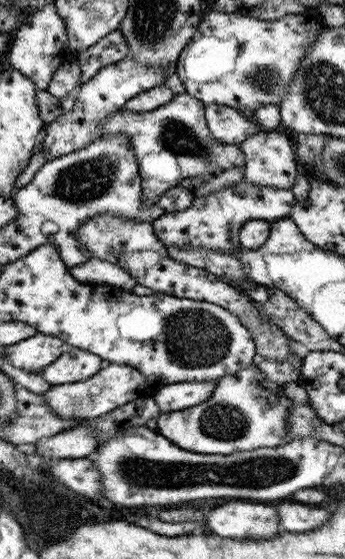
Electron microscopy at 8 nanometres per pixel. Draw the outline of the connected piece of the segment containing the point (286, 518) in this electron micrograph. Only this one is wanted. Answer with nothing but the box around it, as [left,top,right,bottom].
[276,503,328,533]

